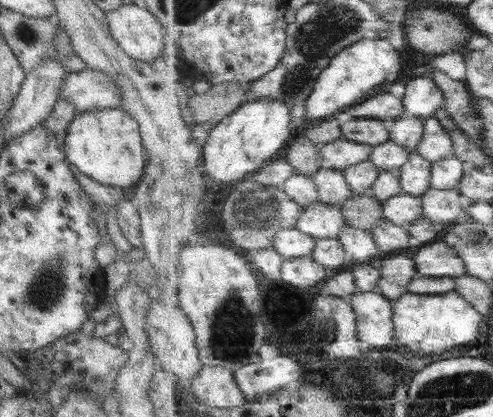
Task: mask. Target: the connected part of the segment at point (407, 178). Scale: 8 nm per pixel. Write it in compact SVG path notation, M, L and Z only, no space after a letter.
M411 155L411 160L398 172L406 194L423 198L432 189L433 163L423 155Z

